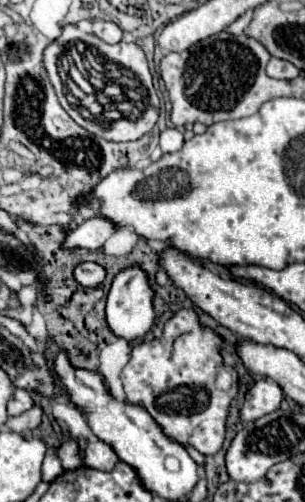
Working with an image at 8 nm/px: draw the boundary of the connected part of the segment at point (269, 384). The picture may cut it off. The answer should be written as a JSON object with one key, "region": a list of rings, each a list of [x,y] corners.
{"region":[[[260,379],[256,381],[244,399],[244,405],[240,409],[240,419],[242,423],[248,421],[256,421],[258,417],[264,417],[266,413],[272,413],[276,409],[280,409],[280,401],[282,401],[282,389],[278,383],[270,381],[270,379]]]}

